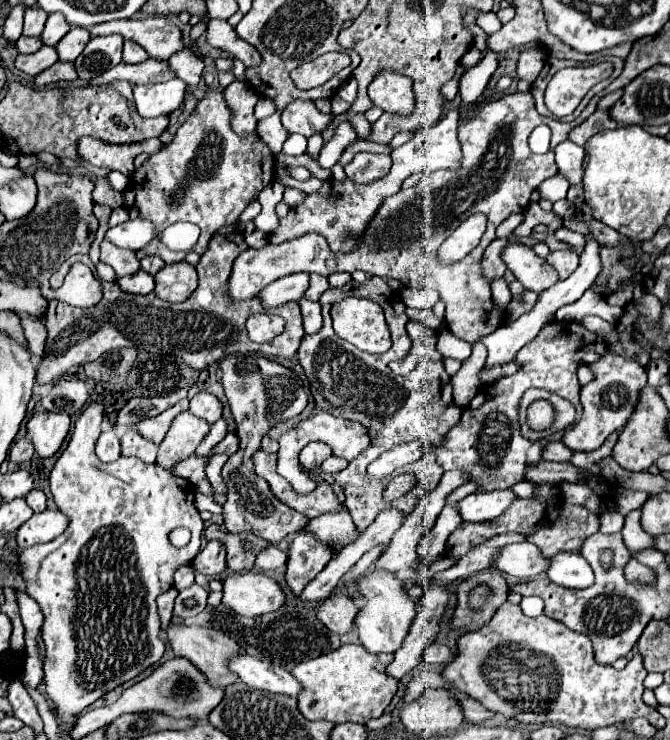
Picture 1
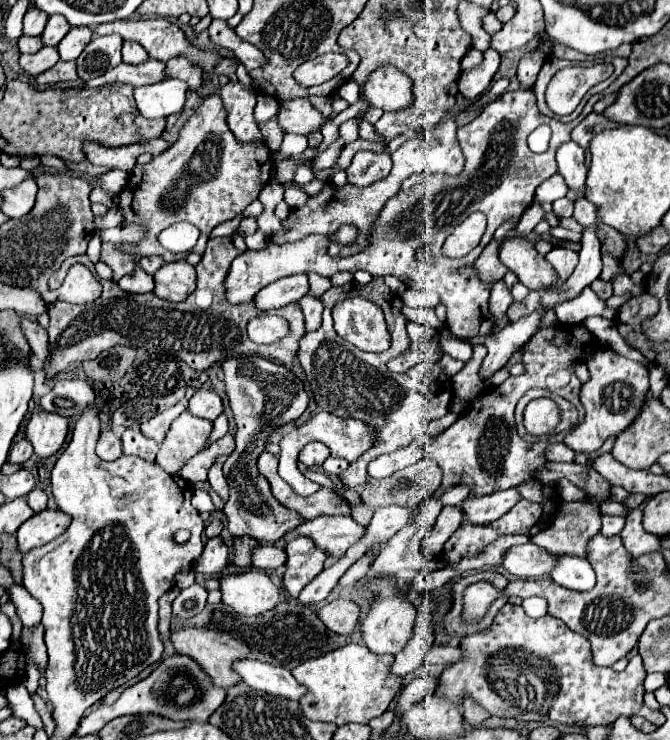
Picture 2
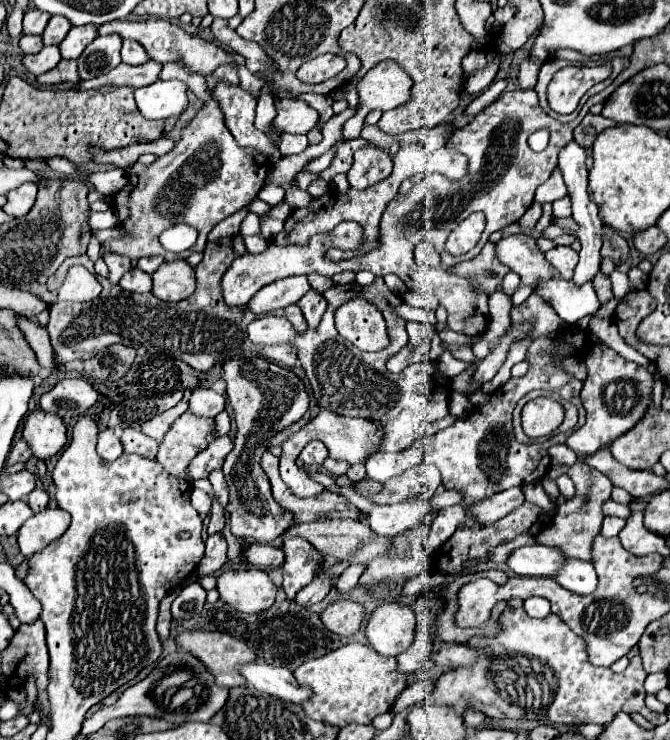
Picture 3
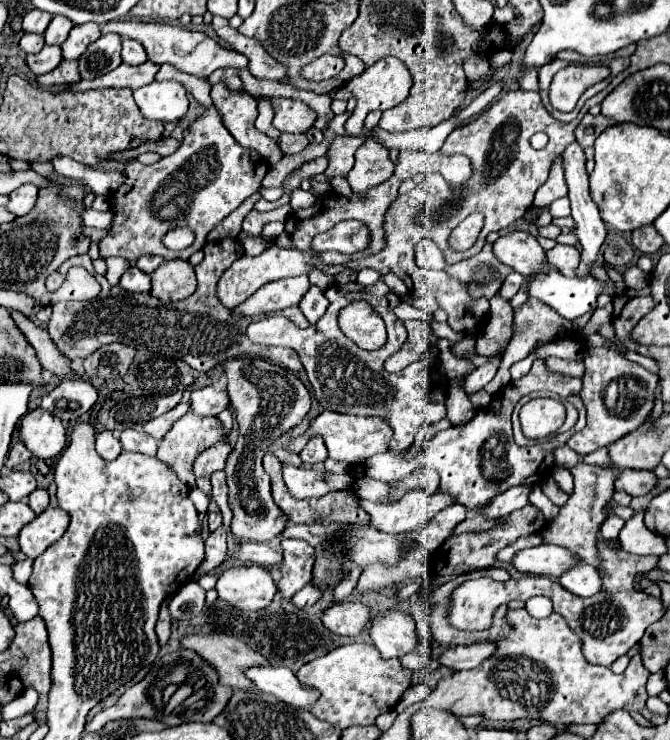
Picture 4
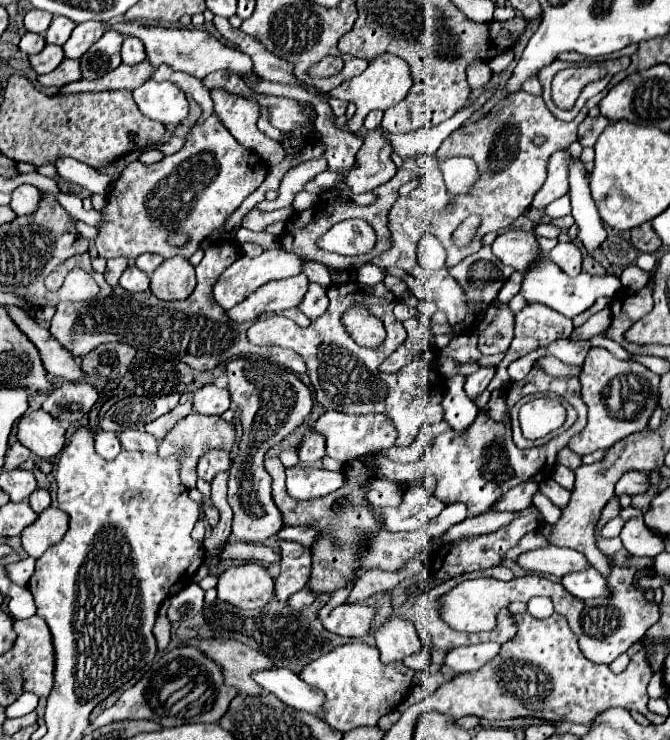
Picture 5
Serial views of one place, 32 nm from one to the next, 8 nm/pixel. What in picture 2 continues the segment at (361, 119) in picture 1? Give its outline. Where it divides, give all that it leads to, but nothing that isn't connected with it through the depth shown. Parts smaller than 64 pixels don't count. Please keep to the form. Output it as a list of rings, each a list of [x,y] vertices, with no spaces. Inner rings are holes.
[[[364,118],[359,123],[359,136],[365,140],[380,143],[387,146],[389,141],[386,141],[376,133],[375,127],[367,122]]]

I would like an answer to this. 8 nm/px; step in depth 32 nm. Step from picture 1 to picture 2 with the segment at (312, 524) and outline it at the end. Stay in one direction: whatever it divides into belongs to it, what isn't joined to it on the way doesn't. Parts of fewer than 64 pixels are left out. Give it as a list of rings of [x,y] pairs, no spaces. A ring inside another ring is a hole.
[[[320,516],[310,522],[300,524],[292,534],[308,536],[316,546],[328,555],[324,568],[346,554],[346,548],[354,546],[360,536],[366,534],[366,526],[354,522],[350,516]]]

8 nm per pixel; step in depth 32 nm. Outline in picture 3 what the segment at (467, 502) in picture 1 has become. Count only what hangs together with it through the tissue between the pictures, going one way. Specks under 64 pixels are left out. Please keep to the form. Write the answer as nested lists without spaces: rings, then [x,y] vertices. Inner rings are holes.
[[[508,488],[496,496],[490,496],[490,500],[482,500],[482,504],[472,506],[472,514],[478,522],[484,524],[492,524],[500,518],[504,518],[508,512],[512,512],[514,508],[522,506],[526,502],[524,498],[524,488]]]

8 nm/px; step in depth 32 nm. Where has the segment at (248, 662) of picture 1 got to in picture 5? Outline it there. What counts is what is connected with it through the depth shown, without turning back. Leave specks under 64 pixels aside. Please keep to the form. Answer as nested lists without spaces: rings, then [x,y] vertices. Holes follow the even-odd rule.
[[[288,668],[264,670],[264,672],[254,672],[252,678],[264,690],[278,696],[290,708],[308,712],[316,718],[324,718],[324,712],[326,712],[324,692],[304,684],[304,680],[300,680],[292,670],[288,670]]]

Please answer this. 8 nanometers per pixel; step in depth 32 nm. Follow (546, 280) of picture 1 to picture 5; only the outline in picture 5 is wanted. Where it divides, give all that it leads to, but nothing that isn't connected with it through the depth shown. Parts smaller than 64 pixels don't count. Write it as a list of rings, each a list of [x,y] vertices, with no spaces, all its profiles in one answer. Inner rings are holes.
[[[508,230],[498,234],[492,244],[492,252],[504,264],[522,272],[528,264],[532,264],[532,258],[536,258],[536,252],[540,252],[540,246],[534,234],[524,230]]]

